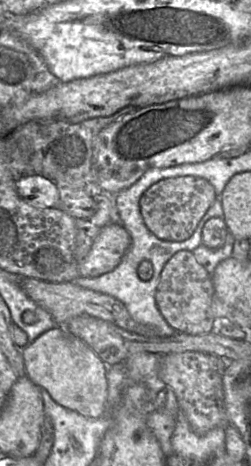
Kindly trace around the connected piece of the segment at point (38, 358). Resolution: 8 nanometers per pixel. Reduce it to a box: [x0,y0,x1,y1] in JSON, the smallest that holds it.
[22,326,110,417]

